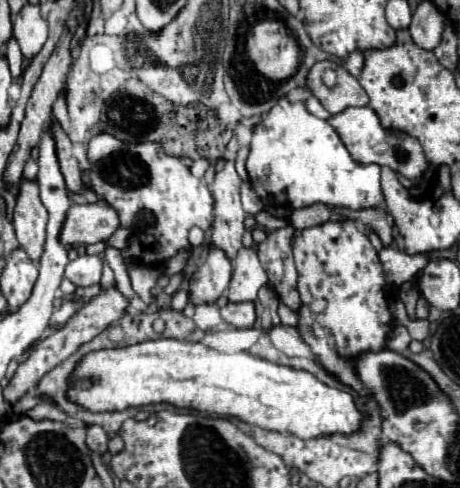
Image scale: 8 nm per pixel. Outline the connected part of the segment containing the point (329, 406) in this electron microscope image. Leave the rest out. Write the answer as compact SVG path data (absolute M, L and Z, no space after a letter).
M157 338L125 348L109 348L85 354L85 358L81 358L81 362L75 366L73 378L69 378L69 402L77 402L89 412L113 412L167 402L177 408L193 408L219 416L235 416L253 426L261 426L265 430L275 432L289 432L303 440L329 436L331 432L351 434L359 430L363 420L363 414L357 410L351 394L321 384L313 374L305 370L279 366L249 352L221 354L201 342L187 342L175 338Z

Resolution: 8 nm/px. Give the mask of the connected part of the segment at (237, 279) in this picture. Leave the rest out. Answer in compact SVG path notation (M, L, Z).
M239 250L233 260L233 276L227 288L229 302L253 302L261 286L267 284L267 274L253 250Z

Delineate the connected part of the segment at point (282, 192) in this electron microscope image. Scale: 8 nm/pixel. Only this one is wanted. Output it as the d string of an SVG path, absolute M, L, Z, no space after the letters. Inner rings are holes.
M281 98L269 110L253 130L245 168L255 194L265 206L303 208L321 202L361 210L385 204L381 168L377 164L357 164L337 132L325 120L309 114L303 102L291 104L287 98Z

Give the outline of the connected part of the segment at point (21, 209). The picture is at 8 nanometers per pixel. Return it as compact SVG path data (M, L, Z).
M21 180L17 204L13 210L13 226L21 248L31 260L39 260L45 244L47 210L39 198L35 180Z

